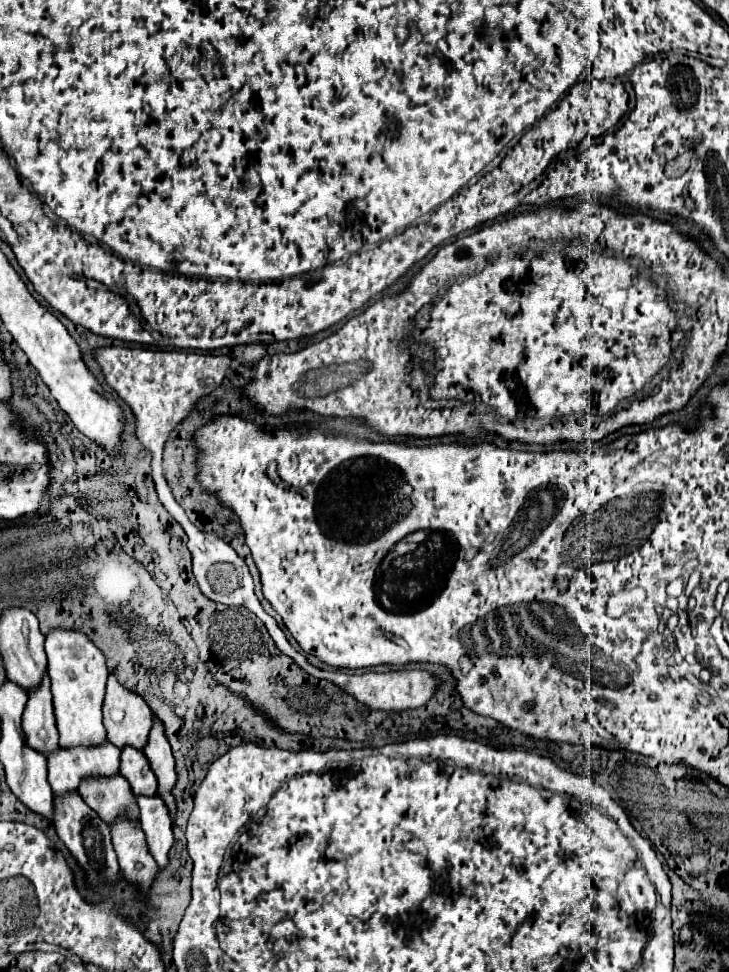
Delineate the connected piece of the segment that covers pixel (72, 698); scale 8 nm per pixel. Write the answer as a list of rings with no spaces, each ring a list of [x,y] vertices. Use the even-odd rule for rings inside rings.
[[[66,627],[50,629],[44,647],[48,655],[48,675],[52,679],[54,715],[60,731],[60,745],[98,745],[106,737],[100,711],[108,677],[104,653],[90,641],[86,633]]]

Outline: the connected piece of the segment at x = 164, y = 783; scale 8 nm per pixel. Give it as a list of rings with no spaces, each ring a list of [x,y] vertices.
[[[152,717],[152,729],[148,733],[148,743],[144,745],[144,755],[150,761],[150,767],[158,779],[158,793],[168,801],[170,815],[174,817],[176,813],[176,803],[174,797],[170,795],[170,789],[176,781],[176,771],[174,771],[174,757],[170,751],[170,743],[164,735],[164,723],[158,717]]]

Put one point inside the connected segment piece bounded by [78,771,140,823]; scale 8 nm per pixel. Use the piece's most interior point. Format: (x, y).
(107, 796)

